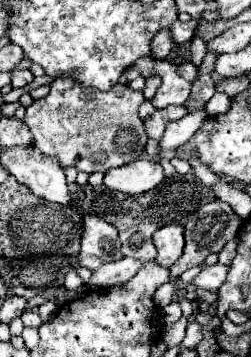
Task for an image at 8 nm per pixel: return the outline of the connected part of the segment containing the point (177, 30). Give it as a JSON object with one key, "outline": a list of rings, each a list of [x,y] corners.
{"outline":[[[194,19],[186,22],[177,20],[170,26],[170,37],[172,37],[172,41],[176,45],[184,45],[184,43],[188,43],[192,39],[194,29],[196,29],[196,21]]]}

